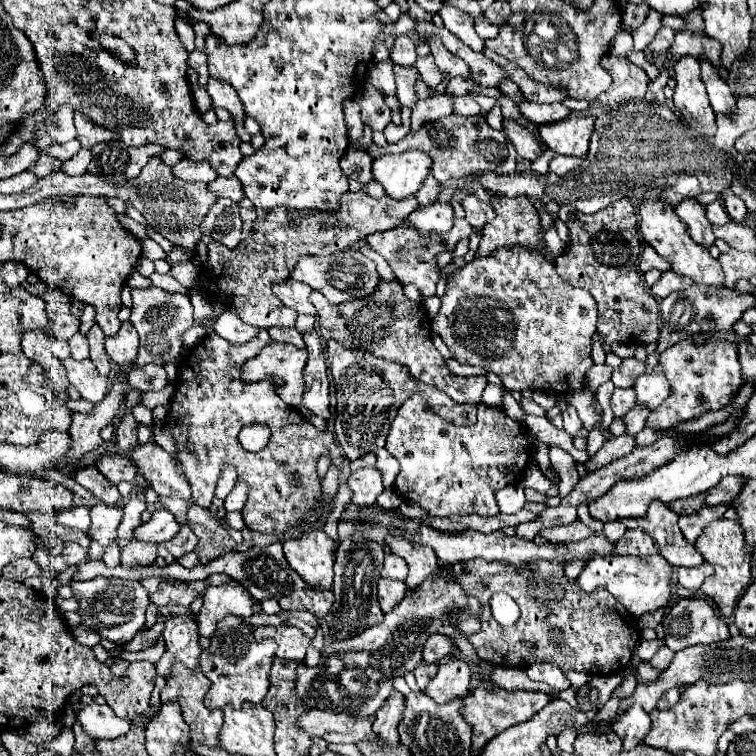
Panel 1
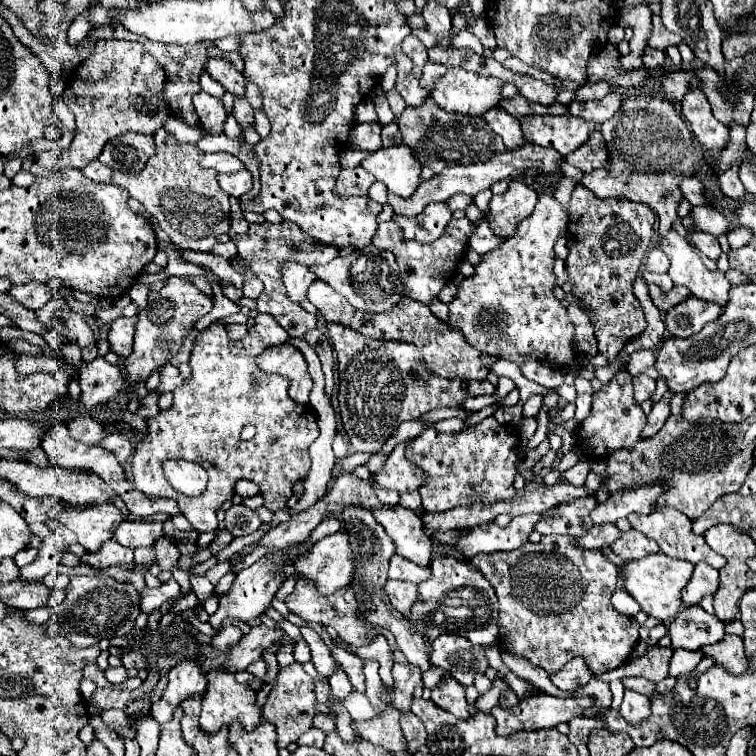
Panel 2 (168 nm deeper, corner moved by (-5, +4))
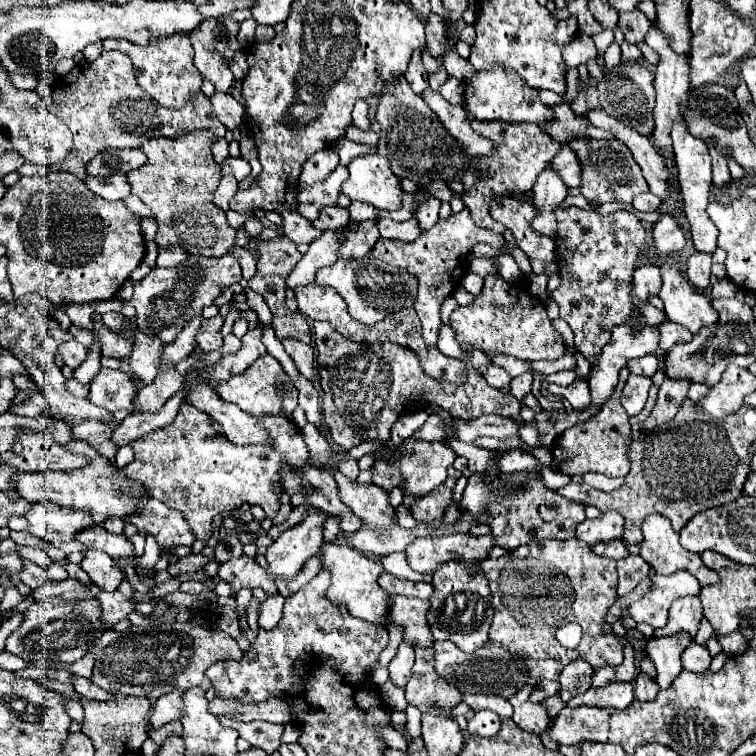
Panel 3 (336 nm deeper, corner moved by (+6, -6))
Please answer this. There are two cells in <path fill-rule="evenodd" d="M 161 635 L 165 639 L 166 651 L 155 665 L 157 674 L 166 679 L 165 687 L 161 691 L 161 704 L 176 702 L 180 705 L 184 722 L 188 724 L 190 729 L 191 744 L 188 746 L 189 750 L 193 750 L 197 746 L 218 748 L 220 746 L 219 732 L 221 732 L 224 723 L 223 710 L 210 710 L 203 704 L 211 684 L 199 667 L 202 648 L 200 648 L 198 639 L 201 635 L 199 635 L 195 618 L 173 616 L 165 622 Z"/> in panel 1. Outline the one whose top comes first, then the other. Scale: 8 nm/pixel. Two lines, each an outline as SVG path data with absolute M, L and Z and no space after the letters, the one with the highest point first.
M173 616L165 622L164 629L162 634L165 639L165 648L164 655L158 663L155 665L155 669L160 677L169 680L171 672L173 672L173 666L177 663L186 665L187 669L195 669L199 666L200 654L202 654L202 648L200 648L200 639L201 635L198 632L198 625L195 622L195 618L192 617L183 617L183 616Z
M175 664L169 680L166 680L165 687L161 691L161 704L176 702L180 705L184 722L190 729L191 744L189 750L203 746L205 748L218 748L220 746L219 732L221 732L223 710L210 710L204 704L204 697L209 691L210 681L203 675L201 667L187 669L186 665Z

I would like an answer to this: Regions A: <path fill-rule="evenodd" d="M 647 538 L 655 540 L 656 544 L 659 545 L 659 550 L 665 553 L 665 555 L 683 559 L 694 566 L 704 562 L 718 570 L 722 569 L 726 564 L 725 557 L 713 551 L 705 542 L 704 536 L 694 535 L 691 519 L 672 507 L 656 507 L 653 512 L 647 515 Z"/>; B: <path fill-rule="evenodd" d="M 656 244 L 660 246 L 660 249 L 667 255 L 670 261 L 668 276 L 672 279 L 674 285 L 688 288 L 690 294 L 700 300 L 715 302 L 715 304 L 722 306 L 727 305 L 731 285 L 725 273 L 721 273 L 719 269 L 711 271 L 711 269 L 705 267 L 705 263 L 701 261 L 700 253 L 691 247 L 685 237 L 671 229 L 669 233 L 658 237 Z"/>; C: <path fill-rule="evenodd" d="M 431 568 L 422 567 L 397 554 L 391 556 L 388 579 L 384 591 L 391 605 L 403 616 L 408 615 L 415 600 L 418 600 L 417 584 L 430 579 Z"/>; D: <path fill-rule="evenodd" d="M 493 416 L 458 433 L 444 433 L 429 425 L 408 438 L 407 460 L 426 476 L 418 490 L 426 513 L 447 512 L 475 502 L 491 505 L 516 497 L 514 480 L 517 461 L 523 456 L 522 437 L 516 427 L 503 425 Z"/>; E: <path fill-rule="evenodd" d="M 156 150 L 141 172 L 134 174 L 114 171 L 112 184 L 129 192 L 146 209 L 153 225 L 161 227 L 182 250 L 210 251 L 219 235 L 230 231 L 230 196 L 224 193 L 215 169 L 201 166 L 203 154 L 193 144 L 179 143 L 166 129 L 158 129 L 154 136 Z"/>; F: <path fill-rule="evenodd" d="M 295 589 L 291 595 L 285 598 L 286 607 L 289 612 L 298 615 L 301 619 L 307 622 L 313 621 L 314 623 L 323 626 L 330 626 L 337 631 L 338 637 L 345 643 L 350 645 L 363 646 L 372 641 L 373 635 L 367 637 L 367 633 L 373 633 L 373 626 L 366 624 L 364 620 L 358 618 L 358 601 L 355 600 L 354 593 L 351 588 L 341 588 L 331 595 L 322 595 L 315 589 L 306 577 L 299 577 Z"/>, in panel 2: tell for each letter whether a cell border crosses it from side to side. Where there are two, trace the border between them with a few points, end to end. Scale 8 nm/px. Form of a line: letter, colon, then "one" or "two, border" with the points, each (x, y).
A: one
B: one
C: two, border (388, 579), (399, 579), (416, 584)
D: one
E: one
F: one

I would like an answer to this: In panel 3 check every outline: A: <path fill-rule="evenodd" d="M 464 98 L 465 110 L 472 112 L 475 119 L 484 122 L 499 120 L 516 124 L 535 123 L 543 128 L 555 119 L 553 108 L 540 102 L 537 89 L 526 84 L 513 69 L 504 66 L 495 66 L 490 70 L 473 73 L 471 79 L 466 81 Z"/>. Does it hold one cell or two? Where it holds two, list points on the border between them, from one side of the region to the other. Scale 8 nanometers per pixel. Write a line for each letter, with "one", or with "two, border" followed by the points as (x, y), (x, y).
A: one

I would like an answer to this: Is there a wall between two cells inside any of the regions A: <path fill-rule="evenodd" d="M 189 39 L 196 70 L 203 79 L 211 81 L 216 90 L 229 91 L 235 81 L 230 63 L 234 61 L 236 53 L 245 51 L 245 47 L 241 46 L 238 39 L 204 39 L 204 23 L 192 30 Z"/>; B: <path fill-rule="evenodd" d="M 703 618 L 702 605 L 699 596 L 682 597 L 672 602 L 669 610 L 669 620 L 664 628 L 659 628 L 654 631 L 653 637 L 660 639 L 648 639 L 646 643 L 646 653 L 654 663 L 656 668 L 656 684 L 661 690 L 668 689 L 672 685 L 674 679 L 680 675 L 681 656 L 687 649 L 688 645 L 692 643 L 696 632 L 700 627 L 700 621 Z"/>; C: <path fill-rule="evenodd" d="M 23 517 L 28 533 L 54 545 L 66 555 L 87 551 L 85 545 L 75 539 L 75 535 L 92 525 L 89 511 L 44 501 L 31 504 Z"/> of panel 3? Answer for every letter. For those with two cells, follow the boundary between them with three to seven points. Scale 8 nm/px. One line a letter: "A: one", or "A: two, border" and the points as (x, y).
A: one
B: two, border (659, 637), (676, 634), (684, 630), (692, 638)
C: one

